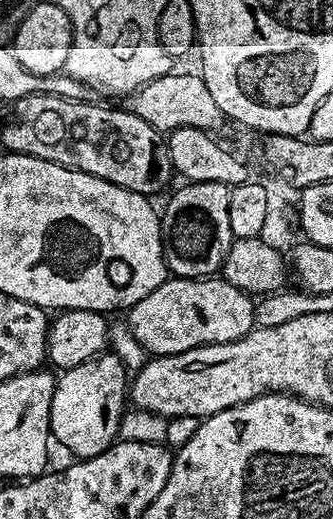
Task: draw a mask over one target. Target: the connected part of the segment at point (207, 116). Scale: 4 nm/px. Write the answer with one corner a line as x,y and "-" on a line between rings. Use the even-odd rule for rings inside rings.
172,71
165,76
159,76
155,80
126,94
121,101
121,107
149,123
159,133
171,134
174,129
193,127
194,129
206,129
216,131
225,125
225,118
221,107
213,103
213,95
209,87
205,85
202,74
178,73

